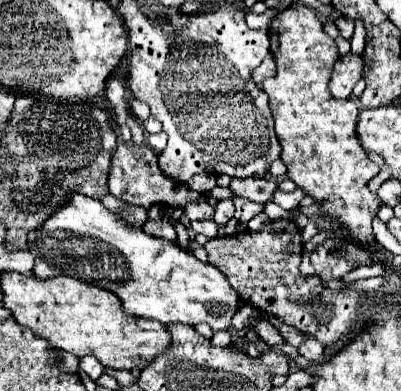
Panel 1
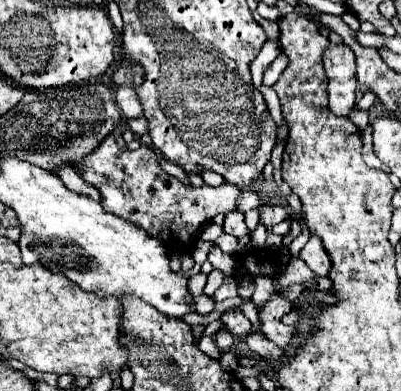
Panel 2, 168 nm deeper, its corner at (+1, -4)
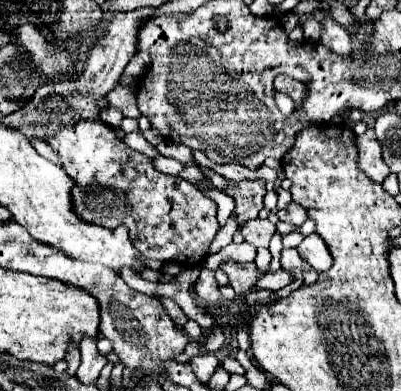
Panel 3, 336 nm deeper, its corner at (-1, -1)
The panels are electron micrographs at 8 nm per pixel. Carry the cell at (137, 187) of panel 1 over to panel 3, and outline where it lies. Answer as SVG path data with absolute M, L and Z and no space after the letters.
M81 120L73 128L63 128L53 138L47 140L53 150L59 152L59 160L65 172L75 180L71 190L75 212L85 222L95 222L105 228L115 228L119 224L129 228L129 236L135 248L151 260L161 262L179 262L183 266L197 266L209 252L219 224L217 224L217 204L205 196L197 186L183 178L173 178L159 172L153 166L153 160L137 150L131 150L121 138L115 136L115 130L103 122Z

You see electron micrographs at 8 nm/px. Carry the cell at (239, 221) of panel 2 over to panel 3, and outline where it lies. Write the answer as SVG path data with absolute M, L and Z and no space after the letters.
M253 218L249 222L243 222L239 230L241 230L243 238L247 242L251 242L255 248L261 248L261 246L267 248L271 236L275 234L275 224L269 220L263 220L263 218Z

